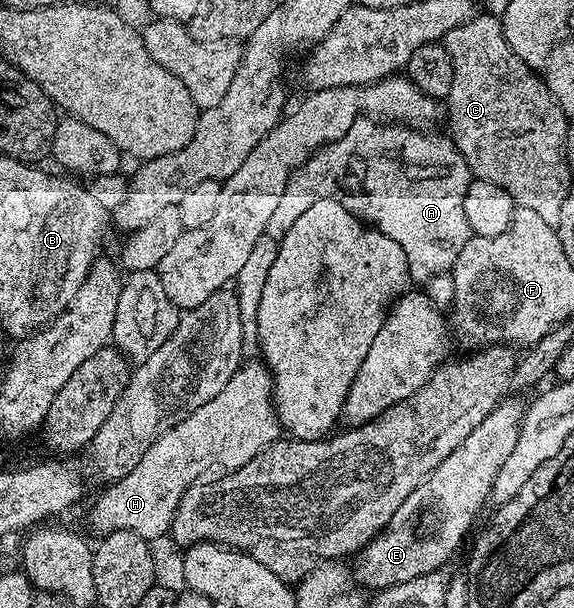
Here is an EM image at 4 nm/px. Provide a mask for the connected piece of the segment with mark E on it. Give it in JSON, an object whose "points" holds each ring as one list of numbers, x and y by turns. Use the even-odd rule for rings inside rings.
{"points":[[509,395,499,406,405,499,382,532,364,548,356,558,353,575,356,582,373,591,387,589,397,583,419,578,421,574,438,572,458,549,468,533,486,497,490,498,493,486,505,459,517,447,517,435,523,422,524,402]]}

